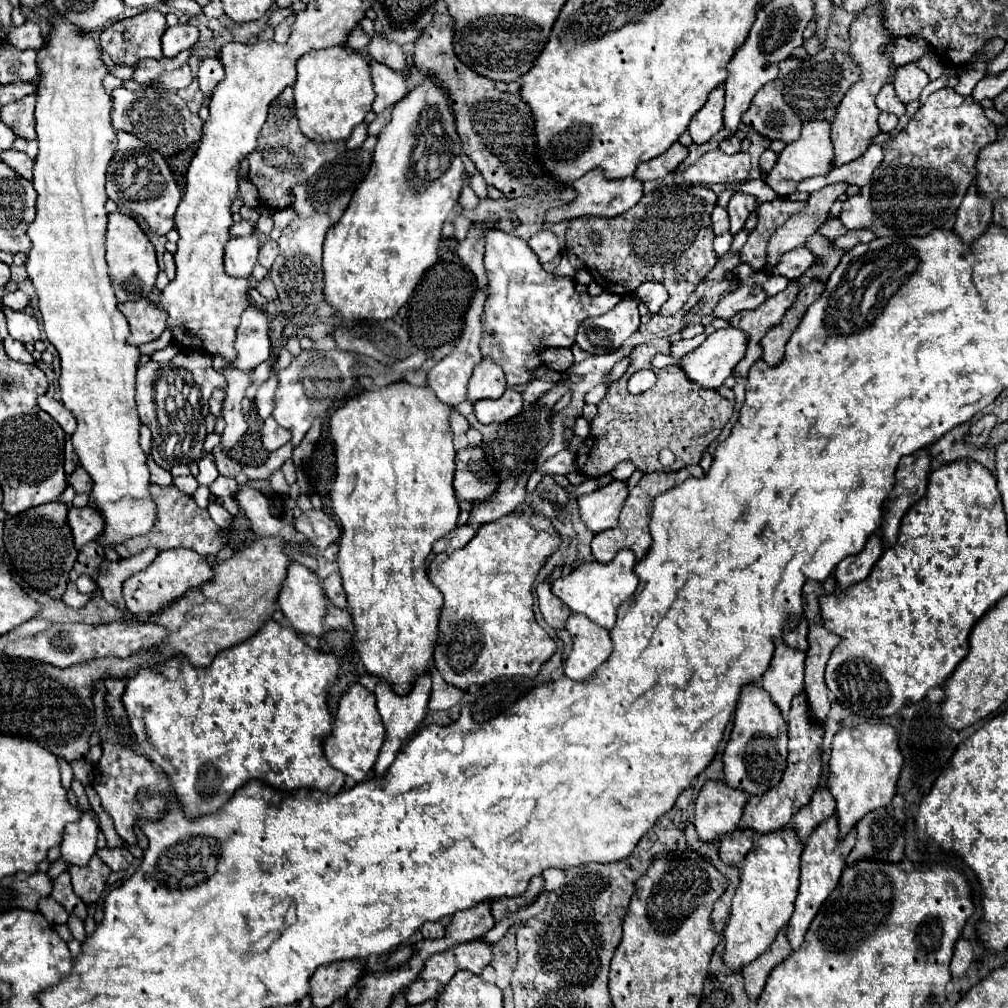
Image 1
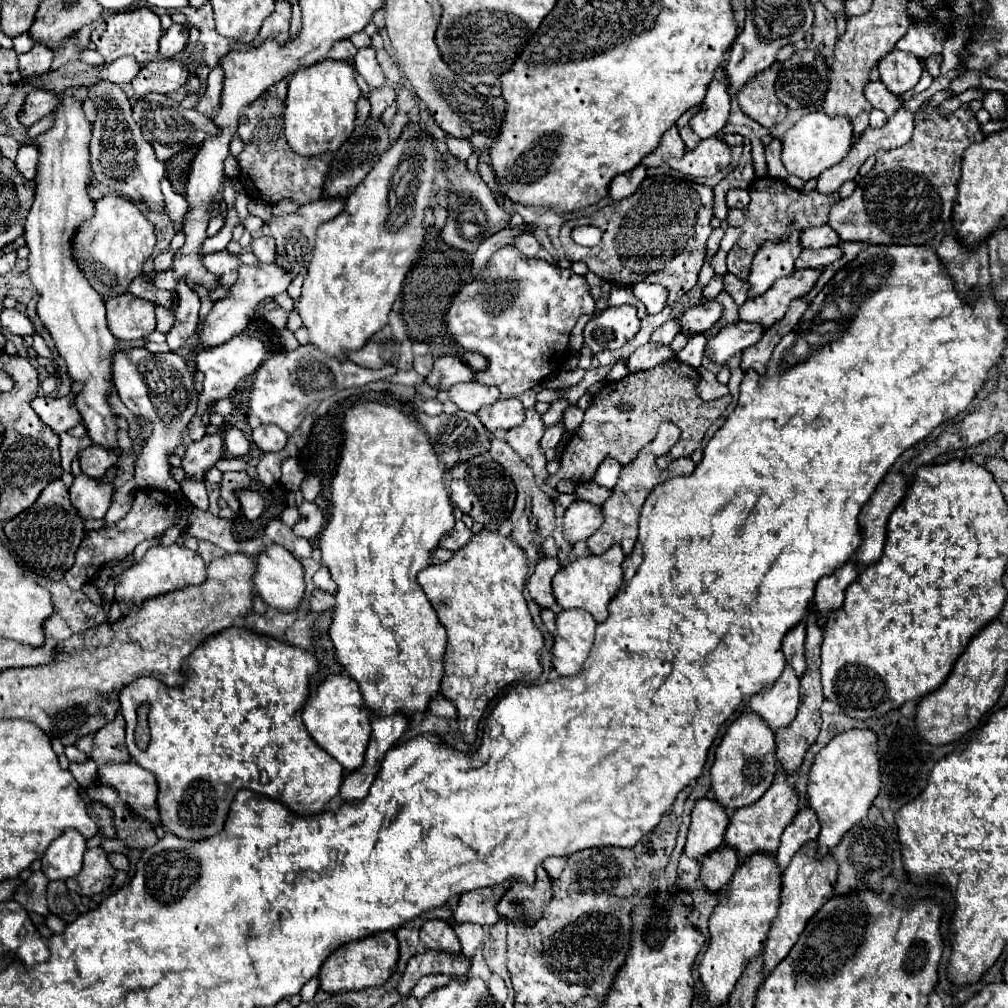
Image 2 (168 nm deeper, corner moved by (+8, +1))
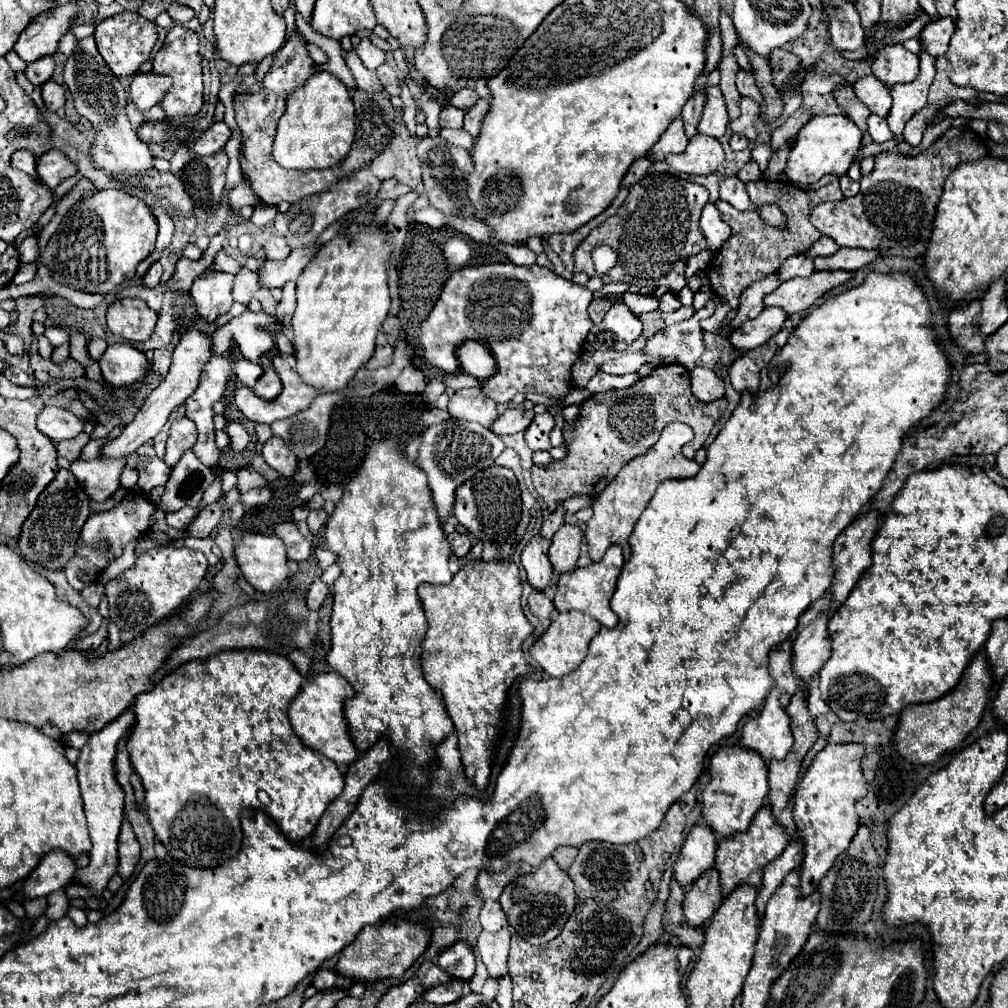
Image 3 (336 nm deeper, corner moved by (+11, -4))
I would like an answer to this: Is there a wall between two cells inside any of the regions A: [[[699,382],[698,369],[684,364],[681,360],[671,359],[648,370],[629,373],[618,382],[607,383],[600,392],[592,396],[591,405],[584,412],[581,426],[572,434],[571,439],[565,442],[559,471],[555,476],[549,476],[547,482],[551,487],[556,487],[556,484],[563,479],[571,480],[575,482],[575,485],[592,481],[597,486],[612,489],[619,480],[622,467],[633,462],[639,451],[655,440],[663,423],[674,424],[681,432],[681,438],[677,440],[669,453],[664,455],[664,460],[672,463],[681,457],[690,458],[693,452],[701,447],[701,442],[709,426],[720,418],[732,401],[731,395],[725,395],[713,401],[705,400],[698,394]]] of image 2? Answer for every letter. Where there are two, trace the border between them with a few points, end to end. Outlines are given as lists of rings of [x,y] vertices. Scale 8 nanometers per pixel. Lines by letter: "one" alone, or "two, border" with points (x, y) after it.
A: two, border (622, 466), (614, 459), (606, 458), (598, 466), (592, 480)

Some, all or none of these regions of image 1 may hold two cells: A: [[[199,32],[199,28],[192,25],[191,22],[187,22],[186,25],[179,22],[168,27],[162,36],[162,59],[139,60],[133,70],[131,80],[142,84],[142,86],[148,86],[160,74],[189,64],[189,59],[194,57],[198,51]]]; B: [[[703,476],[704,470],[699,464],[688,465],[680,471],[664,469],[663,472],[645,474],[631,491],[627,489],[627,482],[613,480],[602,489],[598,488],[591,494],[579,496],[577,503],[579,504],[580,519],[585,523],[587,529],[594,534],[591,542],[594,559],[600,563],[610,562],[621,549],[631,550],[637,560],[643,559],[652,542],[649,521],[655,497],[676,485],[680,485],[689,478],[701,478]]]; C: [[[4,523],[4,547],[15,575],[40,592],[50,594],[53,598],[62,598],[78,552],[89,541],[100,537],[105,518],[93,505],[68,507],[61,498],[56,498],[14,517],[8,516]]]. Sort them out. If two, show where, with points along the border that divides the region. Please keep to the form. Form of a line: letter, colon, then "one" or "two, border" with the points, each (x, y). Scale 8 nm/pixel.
A: two, border (196, 45), (185, 49), (174, 57), (163, 56)
B: two, border (628, 491), (626, 499), (620, 508), (616, 524), (594, 535)
C: two, border (69, 507), (67, 509), (67, 521), (72, 533), (74, 547), (78, 551)

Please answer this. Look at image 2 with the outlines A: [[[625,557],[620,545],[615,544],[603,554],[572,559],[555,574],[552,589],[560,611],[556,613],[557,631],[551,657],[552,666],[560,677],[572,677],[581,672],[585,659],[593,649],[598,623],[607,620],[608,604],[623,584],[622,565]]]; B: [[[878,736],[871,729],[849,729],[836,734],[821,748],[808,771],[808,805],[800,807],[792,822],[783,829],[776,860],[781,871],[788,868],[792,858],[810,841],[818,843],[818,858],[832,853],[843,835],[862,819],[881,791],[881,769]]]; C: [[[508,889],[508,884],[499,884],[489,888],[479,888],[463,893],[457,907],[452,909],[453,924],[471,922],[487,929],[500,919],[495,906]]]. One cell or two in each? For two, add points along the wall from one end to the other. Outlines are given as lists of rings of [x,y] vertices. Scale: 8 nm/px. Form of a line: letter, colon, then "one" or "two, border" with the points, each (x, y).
A: two, border (560, 609), (584, 609), (590, 613), (597, 623)
B: two, border (808, 806), (814, 810), (820, 824), (817, 840)
C: one

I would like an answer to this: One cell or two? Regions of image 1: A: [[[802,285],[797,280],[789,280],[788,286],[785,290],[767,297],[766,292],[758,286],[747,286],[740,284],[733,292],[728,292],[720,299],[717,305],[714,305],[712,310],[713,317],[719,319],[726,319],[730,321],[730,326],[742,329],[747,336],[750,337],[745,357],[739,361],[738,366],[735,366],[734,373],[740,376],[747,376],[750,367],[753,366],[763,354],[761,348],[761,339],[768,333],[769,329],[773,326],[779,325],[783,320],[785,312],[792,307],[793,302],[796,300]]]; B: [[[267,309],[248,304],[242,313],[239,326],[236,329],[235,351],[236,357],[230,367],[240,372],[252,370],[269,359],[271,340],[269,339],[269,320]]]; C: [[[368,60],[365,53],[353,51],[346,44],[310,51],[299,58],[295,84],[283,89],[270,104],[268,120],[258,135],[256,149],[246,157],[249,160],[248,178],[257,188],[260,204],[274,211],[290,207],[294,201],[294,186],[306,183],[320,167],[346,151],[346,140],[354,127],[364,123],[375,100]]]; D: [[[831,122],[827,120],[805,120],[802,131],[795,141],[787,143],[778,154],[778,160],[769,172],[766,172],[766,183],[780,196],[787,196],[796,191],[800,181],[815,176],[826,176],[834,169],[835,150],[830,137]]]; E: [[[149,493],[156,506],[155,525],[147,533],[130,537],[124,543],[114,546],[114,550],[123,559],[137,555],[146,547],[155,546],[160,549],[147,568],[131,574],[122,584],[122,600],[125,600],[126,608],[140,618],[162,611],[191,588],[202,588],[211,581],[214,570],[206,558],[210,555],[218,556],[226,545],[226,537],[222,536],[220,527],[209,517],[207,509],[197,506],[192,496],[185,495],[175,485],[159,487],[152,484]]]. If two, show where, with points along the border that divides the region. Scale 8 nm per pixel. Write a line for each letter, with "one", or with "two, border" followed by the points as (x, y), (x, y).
A: two, border (767, 298), (754, 308), (737, 312), (730, 320)
B: one
C: two, border (292, 86), (294, 115), (299, 130), (308, 139), (319, 143), (336, 140), (345, 142)
D: one
E: two, border (160, 550), (171, 547), (187, 547), (206, 557)

